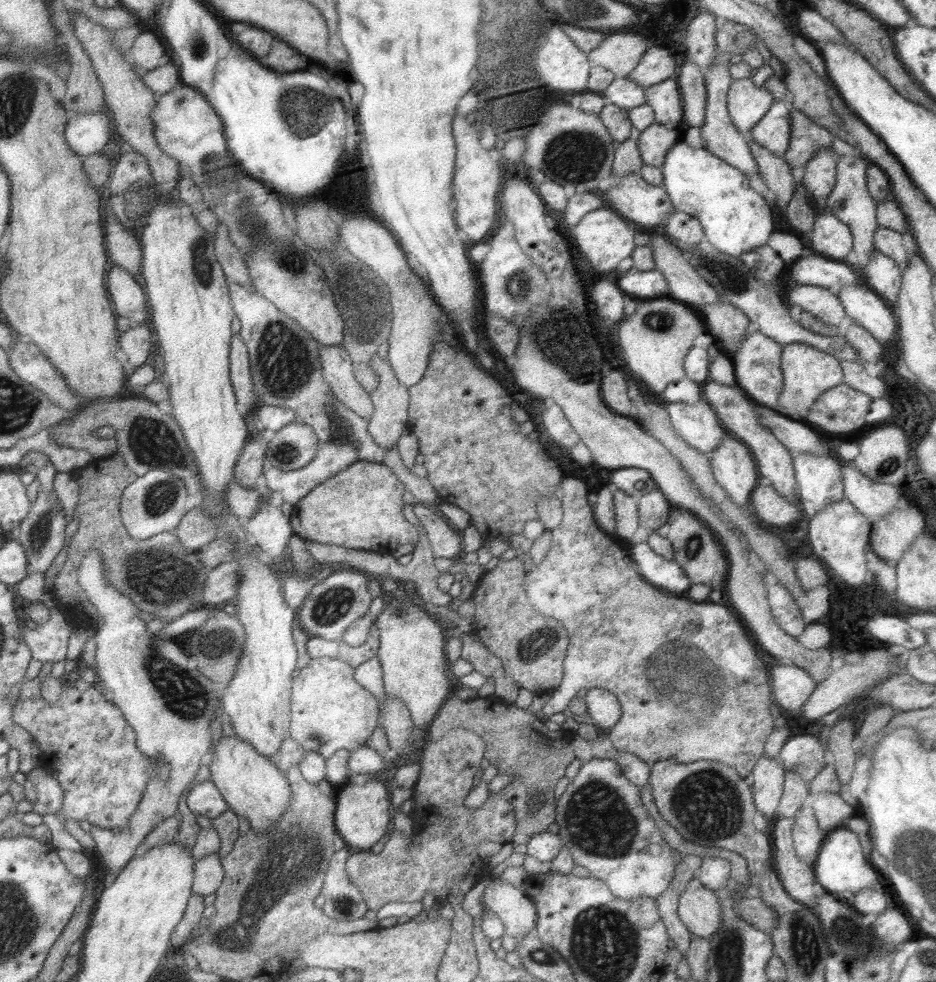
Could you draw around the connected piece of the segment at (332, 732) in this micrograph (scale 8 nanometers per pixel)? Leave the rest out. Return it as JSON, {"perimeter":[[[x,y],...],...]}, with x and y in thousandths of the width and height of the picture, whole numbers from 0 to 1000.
{"perimeter":[[[337,670],[313,690],[309,749],[326,764],[341,766],[347,774],[362,764],[379,766],[403,743],[405,715],[377,690],[377,678],[366,672]]]}

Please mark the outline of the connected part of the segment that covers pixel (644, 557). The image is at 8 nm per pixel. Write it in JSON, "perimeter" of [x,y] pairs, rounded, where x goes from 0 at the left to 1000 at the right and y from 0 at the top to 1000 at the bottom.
{"perimeter":[[[689,552],[676,554],[672,564],[678,570],[681,582],[687,587],[689,593],[715,605],[730,605],[738,597],[732,580],[721,570],[710,570],[708,566],[696,562]]]}

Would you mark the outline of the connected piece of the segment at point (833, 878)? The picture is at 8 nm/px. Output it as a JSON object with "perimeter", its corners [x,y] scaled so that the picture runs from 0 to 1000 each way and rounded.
{"perimeter":[[[903,841],[881,849],[881,853],[877,857],[877,864],[875,864],[875,870],[873,870],[873,876],[869,880],[869,888],[871,888],[873,900],[879,906],[884,906],[884,910],[901,908],[903,912],[909,910],[909,908],[918,908],[922,904],[933,902],[937,898],[937,894],[939,894],[937,886],[931,880],[931,876],[924,874],[913,847],[905,845]]]}

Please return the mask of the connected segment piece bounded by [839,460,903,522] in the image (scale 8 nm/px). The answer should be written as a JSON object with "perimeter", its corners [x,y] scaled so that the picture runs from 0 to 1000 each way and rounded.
{"perimeter":[[[896,468],[896,473],[901,481],[903,507],[931,532],[943,527],[965,511],[960,503],[960,495],[939,493],[935,489],[928,489],[916,479],[913,470]]]}

